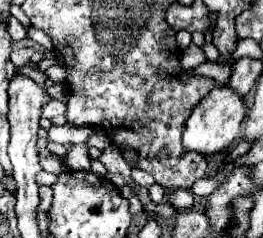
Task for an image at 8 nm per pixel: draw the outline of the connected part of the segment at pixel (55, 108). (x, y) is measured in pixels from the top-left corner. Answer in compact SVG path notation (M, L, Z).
M52 99L42 107L42 117L52 119L58 115L65 115L67 112L66 104L59 100Z

